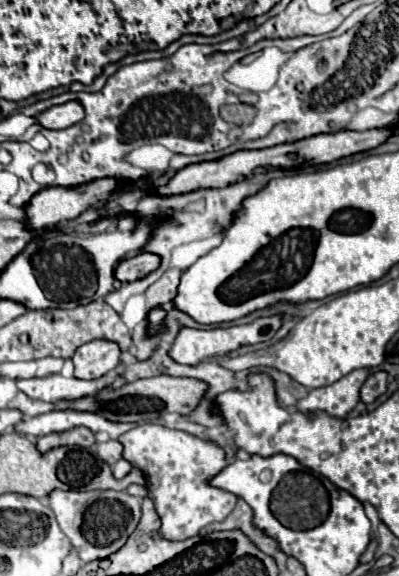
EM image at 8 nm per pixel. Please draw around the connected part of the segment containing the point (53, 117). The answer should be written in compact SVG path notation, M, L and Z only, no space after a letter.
M66 102L52 106L36 116L36 122L46 130L62 130L84 118L84 108L78 102Z

